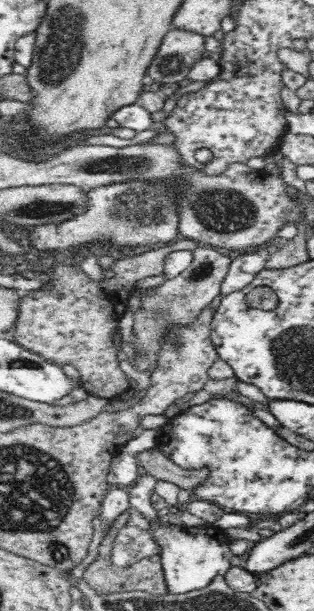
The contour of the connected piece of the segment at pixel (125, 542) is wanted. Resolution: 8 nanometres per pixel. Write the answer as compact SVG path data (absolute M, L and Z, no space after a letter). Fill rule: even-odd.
M129 506L128 510L125 510L130 514L128 522L120 529L116 529L114 534L112 546L111 546L111 559L112 562L119 567L130 567L131 565L137 564L140 560L150 558L154 555L161 555L162 549L159 544L154 540L153 531L154 527L164 525L164 527L178 527L176 524L164 522L160 517L149 518L144 516L139 510L136 510L133 506Z

